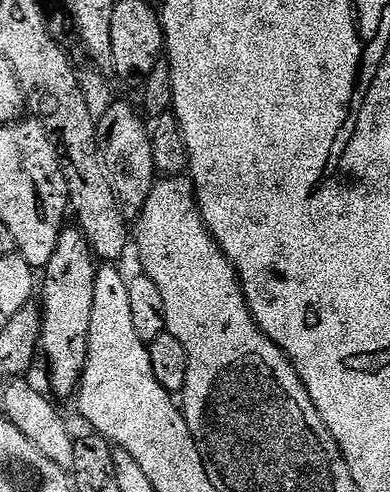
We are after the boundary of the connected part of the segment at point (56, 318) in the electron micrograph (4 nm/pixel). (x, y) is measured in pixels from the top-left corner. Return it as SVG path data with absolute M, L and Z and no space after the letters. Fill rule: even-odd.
M67 225L61 232L56 252L52 252L52 260L48 260L44 277L40 282L40 306L42 311L42 340L41 353L46 353L46 366L50 369L50 386L54 389L53 397L73 399L82 384L82 373L86 367L88 354L88 340L92 328L92 304L96 296L96 276L98 266L93 254L90 253L90 245L77 225Z

